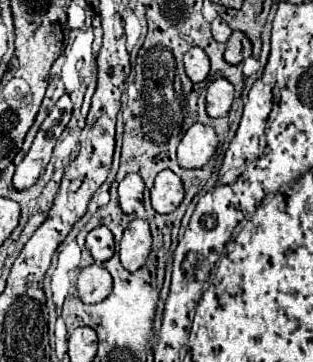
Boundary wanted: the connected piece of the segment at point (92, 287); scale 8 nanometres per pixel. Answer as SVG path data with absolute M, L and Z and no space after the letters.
M93 263L79 273L77 293L83 303L101 303L109 297L113 287L113 279L109 271L101 263Z

